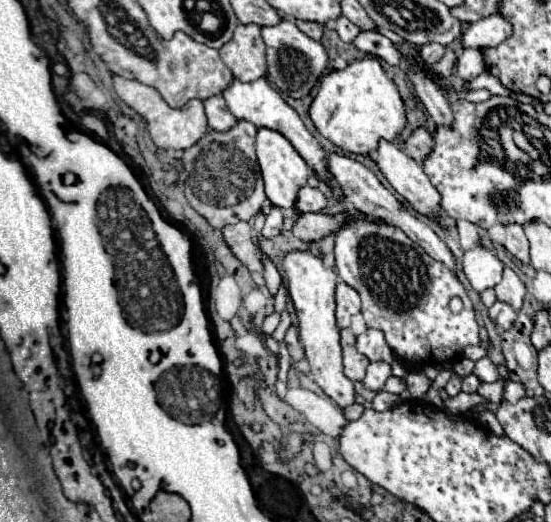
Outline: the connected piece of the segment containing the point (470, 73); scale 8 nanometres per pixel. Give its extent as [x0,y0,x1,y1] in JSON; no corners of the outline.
[456,49,486,81]

